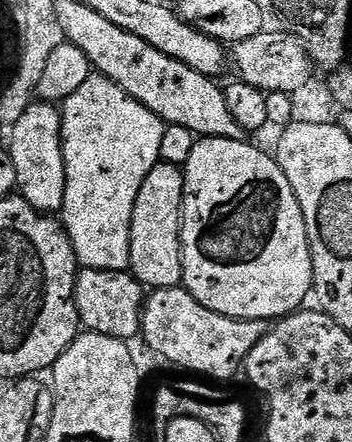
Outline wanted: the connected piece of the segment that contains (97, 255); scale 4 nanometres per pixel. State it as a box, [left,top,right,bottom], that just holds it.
[61,75,165,272]

